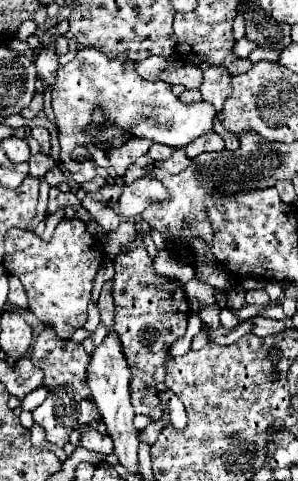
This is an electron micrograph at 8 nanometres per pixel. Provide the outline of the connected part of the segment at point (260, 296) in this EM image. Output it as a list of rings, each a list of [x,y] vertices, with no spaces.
[[[252,289],[252,291],[246,293],[246,301],[256,305],[256,307],[266,307],[270,303],[270,297],[264,289]]]

